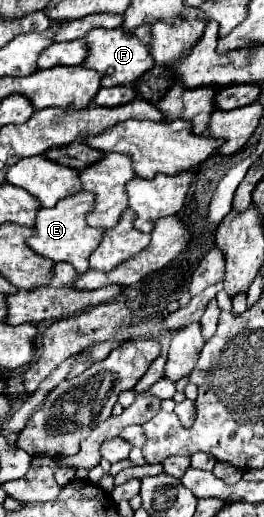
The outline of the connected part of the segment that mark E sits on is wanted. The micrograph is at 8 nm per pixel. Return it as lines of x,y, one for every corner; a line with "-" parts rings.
76,193
76,195
68,195
66,199
60,199
50,209
40,209
36,215
36,227
34,227
36,235
26,239
26,245
38,255
54,263
66,261
76,269
76,273
84,273
88,269
88,257
98,247
104,233
104,229
92,229
84,221
86,213
92,209
92,203
94,203
94,195

